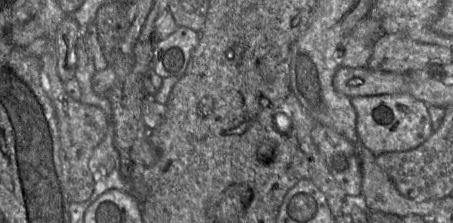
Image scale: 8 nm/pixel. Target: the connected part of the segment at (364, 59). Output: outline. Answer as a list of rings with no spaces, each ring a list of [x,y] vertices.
[[[369,16],[361,19],[341,45],[341,67],[367,67],[373,46],[383,33],[379,20]]]

